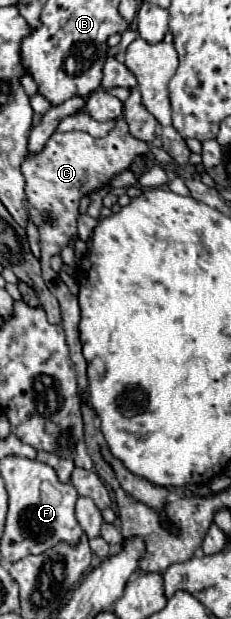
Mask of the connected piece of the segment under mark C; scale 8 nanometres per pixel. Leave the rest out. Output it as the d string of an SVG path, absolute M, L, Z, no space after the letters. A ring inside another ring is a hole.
M124 119L116 121L116 127L106 137L92 137L84 131L70 131L60 133L54 131L54 135L48 139L44 149L36 155L28 153L28 157L22 163L22 175L26 177L26 209L30 221L40 231L40 249L42 249L42 275L48 285L48 289L56 295L62 309L62 327L66 331L66 343L70 347L70 359L74 361L76 373L78 373L78 393L82 403L88 403L88 379L86 379L86 361L82 357L82 345L78 339L78 299L68 291L68 287L62 283L56 271L50 267L50 259L54 255L60 255L60 251L70 243L70 239L76 235L76 219L78 219L78 207L80 199L96 189L106 187L112 177L118 173L130 169L136 157L148 153L148 145L144 141L138 141L130 135L128 125Z

